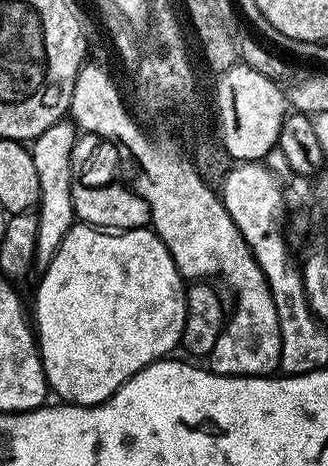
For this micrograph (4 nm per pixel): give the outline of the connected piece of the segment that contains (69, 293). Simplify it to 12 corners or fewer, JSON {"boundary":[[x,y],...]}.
{"boundary":[[76,222],[42,268],[47,386],[103,403],[180,346],[154,230]]}

